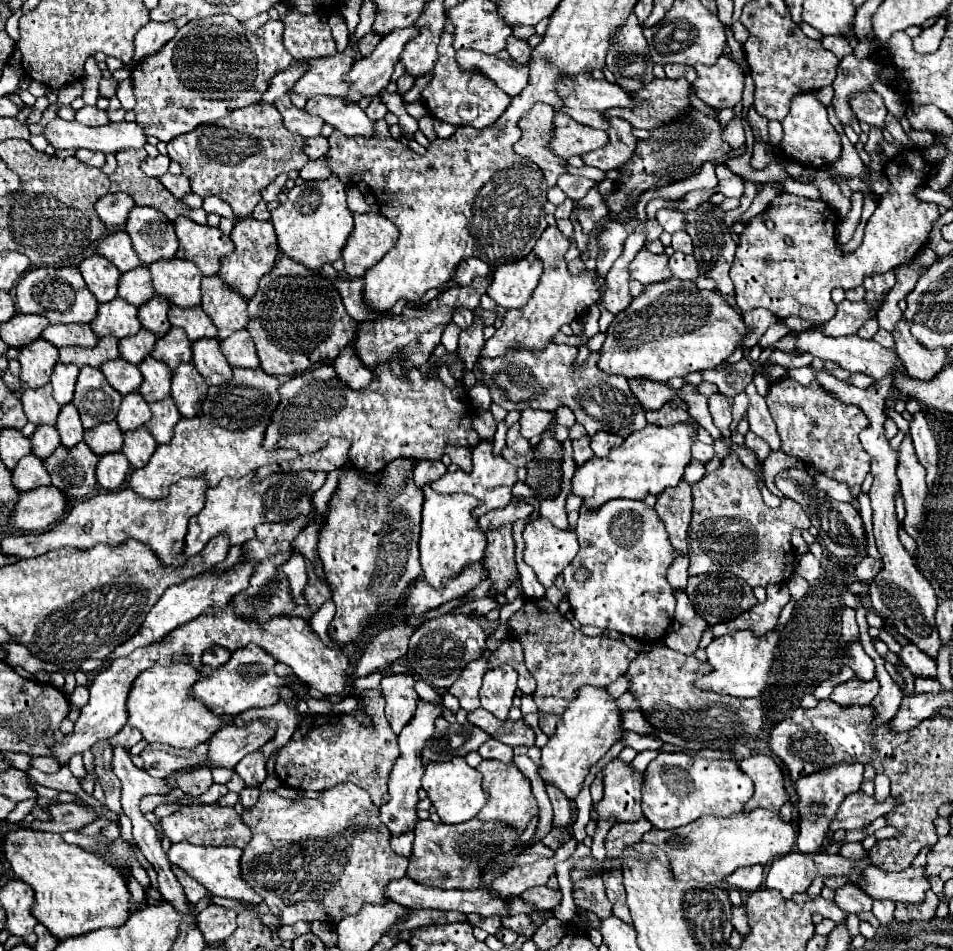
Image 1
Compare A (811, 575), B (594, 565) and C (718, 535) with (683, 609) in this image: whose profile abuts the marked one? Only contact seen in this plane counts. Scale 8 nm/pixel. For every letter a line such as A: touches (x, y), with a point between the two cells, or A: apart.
A: apart
B: touches (675, 605)
C: apart

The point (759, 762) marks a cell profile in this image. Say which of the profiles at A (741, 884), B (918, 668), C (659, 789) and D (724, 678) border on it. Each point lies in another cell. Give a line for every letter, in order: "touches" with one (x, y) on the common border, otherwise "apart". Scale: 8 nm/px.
A: apart
B: apart
C: touches (752, 783)
D: apart

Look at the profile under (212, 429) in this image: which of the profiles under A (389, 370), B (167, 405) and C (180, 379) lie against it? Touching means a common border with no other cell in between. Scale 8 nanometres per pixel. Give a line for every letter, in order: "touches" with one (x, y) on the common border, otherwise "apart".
A: touches (269, 423)
B: touches (172, 433)
C: touches (200, 406)

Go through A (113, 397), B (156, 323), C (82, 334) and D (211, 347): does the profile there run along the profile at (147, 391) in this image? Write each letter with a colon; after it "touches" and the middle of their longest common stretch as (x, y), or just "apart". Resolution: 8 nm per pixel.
A: apart
B: apart
C: apart
D: apart

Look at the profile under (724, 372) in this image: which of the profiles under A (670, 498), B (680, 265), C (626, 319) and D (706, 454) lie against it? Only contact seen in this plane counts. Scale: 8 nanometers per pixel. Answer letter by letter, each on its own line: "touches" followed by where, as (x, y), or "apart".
A: apart
B: apart
C: touches (714, 367)
D: apart

